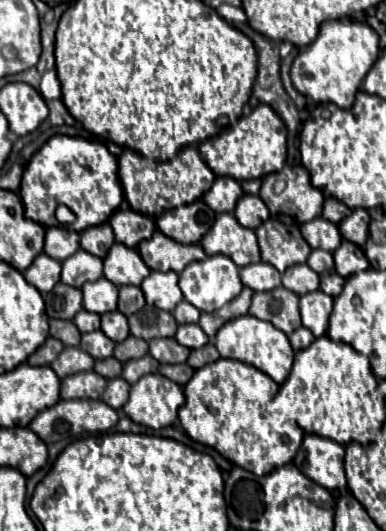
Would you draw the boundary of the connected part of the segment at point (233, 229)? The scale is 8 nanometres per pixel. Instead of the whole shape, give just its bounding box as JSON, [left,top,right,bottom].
[201,214,261,268]

